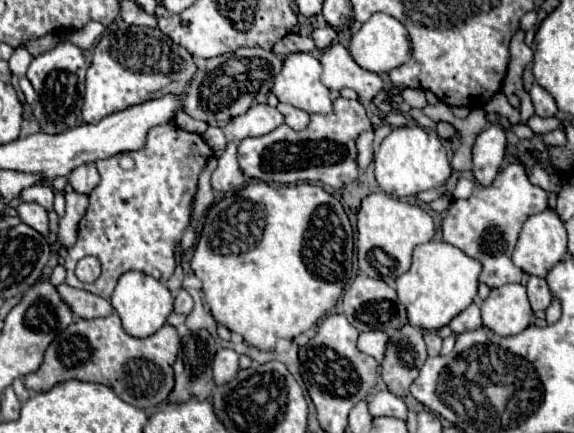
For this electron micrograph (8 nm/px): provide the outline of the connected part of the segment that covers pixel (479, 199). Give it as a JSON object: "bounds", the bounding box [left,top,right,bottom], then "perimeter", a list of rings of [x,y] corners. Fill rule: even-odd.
{"bounds":[441,163,547,289],"perimeter":[[[515,163],[499,171],[497,179],[489,187],[483,189],[475,185],[469,199],[455,199],[449,205],[441,225],[443,241],[459,247],[469,257],[481,261],[483,271],[479,281],[487,283],[491,289],[507,283],[519,283],[523,273],[517,265],[513,265],[511,253],[525,219],[533,213],[541,213],[543,209],[547,209],[547,193],[541,187],[531,185],[523,165]]]}

